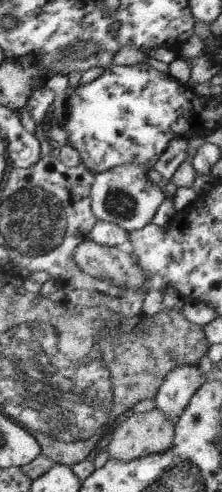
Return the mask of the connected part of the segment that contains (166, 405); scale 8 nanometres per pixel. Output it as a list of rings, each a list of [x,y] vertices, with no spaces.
[[[197,364],[173,367],[163,378],[154,394],[157,407],[173,423],[187,406],[191,395],[205,382]]]

